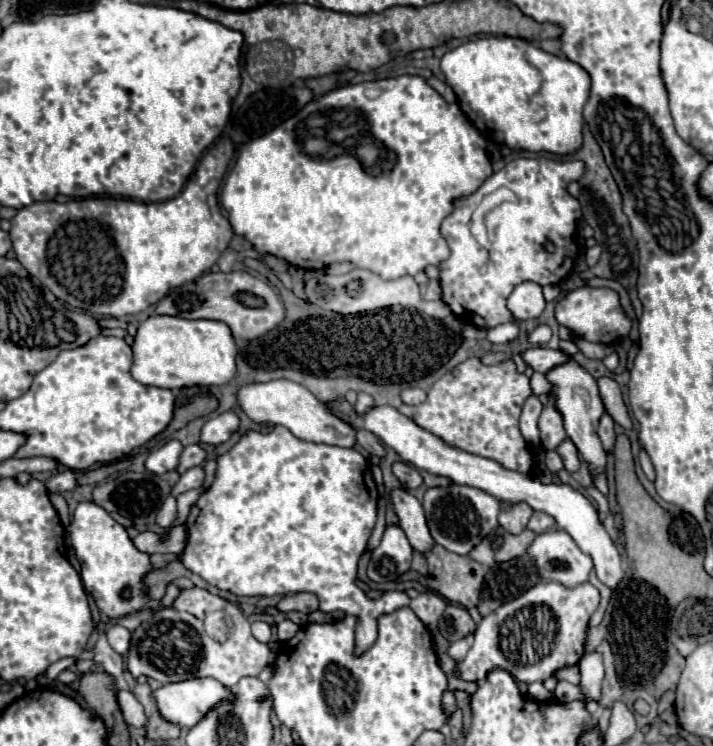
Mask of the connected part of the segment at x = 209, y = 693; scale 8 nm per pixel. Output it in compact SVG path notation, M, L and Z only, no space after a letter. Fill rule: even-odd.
M194 678L154 690L154 700L166 720L192 728L220 702L234 702L236 696L214 678Z

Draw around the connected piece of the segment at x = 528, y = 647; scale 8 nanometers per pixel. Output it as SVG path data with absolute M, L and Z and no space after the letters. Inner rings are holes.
M540 582L518 600L506 602L492 614L484 616L476 628L474 644L460 662L460 676L464 680L480 682L490 670L502 668L516 680L532 684L544 682L550 674L564 666L574 666L584 652L584 636L590 616L600 602L598 590L590 584L566 588L558 582Z

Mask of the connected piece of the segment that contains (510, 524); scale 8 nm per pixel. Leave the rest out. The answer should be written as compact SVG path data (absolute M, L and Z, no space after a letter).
M518 502L514 508L502 510L500 516L498 516L498 522L500 522L500 526L502 526L506 532L510 532L510 534L520 534L520 532L526 528L532 512L534 512L534 510L532 510L526 502Z

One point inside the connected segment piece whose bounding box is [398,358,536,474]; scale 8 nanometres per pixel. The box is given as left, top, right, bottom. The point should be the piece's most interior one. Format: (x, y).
(476, 408)

